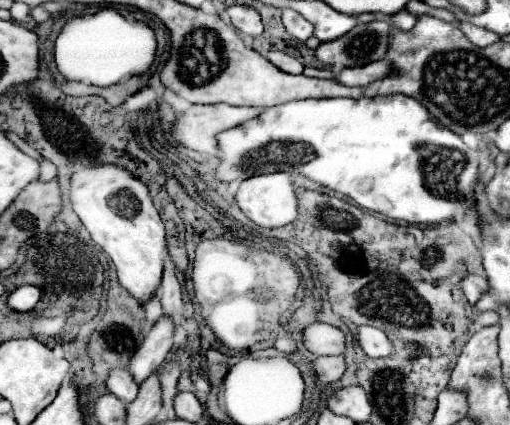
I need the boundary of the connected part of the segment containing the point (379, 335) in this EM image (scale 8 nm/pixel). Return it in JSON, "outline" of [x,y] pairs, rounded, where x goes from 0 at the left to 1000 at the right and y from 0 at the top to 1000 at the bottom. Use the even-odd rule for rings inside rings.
{"outline":[[[704,767],[700,772],[700,805],[704,805],[708,824],[727,842],[763,838],[771,824],[755,781],[747,781],[743,772],[731,772],[731,767]]]}

